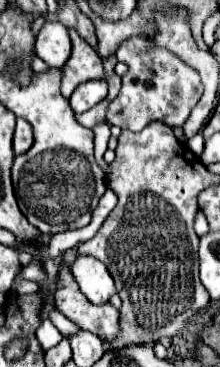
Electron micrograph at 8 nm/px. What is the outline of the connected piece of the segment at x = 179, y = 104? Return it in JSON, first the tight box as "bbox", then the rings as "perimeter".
{"bbox":[106,37,202,133],"perimeter":[[[130,37],[122,41],[116,57],[128,65],[128,71],[122,75],[122,89],[118,97],[108,105],[106,123],[134,133],[142,131],[152,121],[162,121],[170,127],[182,127],[202,97],[200,75],[182,63],[174,53],[150,43],[148,37]]]}

